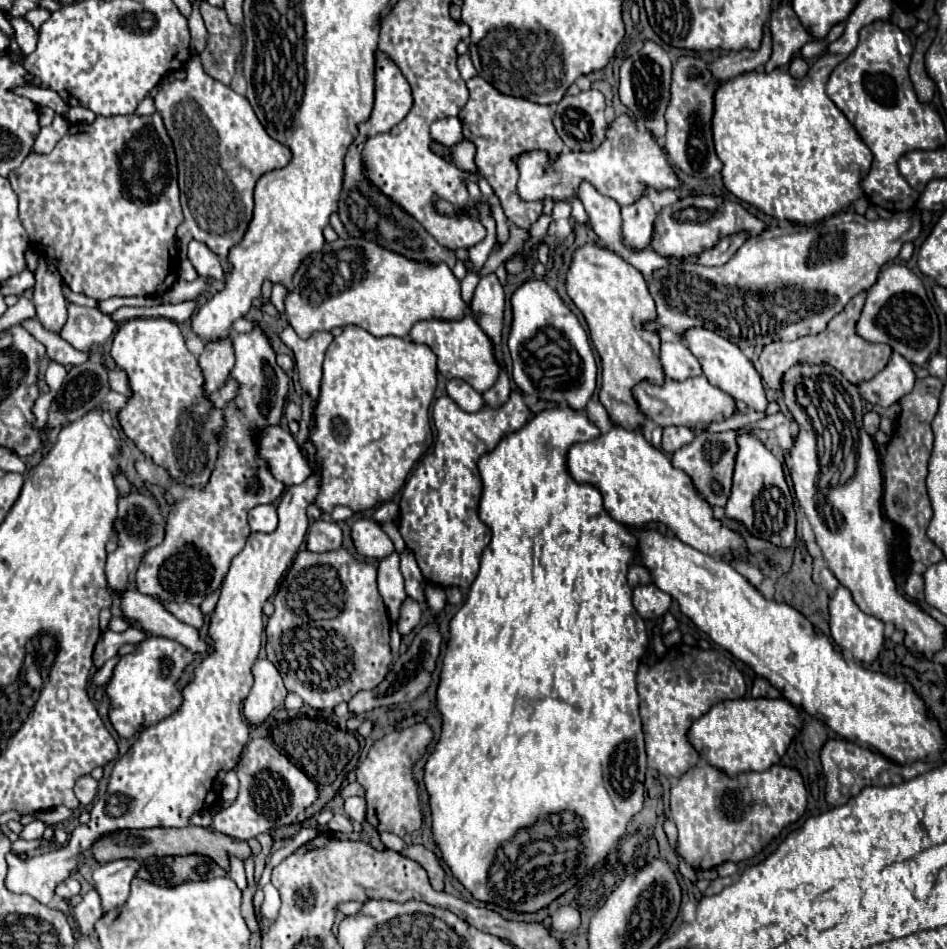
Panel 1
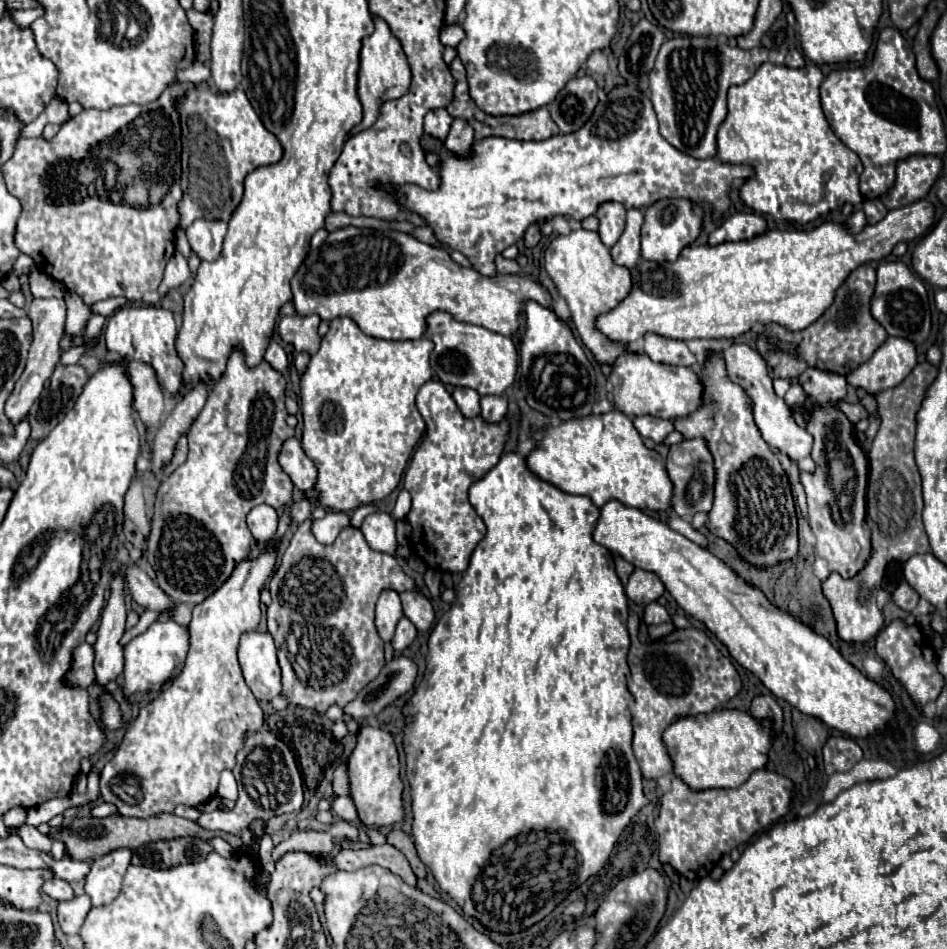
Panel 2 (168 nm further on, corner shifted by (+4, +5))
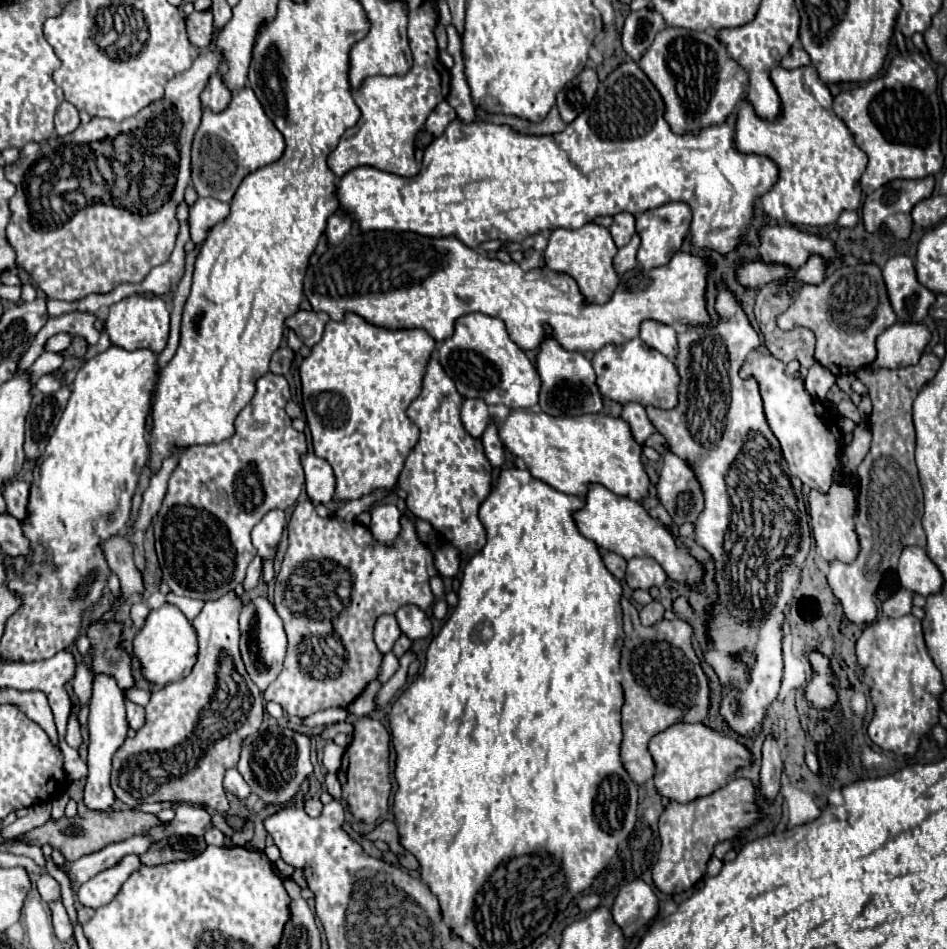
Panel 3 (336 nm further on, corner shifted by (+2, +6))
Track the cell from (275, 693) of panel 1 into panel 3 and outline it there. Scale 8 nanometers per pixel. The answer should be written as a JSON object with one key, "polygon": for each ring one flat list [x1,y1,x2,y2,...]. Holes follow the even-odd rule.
{"polygon":[[254,597,242,605,242,611,240,611,240,653,242,653,242,661,246,665,250,679,258,685,260,691,266,691,266,687,282,671,282,663,284,663,284,655,286,655,286,633,282,627,282,619,276,613,274,605,266,597]]}

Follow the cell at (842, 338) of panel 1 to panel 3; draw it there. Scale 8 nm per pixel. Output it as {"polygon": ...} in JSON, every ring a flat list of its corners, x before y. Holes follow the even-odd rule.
{"polygon":[[842,265,836,269,828,269,826,279,820,285,804,285,790,309,778,317,780,329,790,329,794,325,810,327,816,335,816,361,830,369,834,375,852,375,862,367,868,367,876,359,876,337,890,325,896,323,896,313,890,305,888,291,882,279,882,271,872,265]]}

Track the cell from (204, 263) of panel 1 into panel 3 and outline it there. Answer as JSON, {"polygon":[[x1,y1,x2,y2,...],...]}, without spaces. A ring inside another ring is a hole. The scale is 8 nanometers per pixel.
{"polygon":[[198,197,190,209,190,235,192,241,198,245,206,239,208,231,226,215,230,213,230,203,212,199,212,197]]}

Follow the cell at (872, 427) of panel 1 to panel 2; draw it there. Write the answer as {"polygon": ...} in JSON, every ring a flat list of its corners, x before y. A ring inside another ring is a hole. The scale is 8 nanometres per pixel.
{"polygon":[[844,402,844,404,840,404,840,410,856,424,856,422,860,422,860,420,864,420,864,418,868,418,868,412,866,412,866,408,862,406,862,404,848,404,848,402]]}

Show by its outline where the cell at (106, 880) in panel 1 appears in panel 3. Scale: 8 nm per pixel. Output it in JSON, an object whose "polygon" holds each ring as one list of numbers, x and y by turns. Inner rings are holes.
{"polygon":[[126,855,118,867,110,867,96,877,88,879,86,883,80,885,78,889,78,901,84,907,102,907,114,899,114,895,120,891,122,883,136,871,140,869,140,857,138,855]]}

